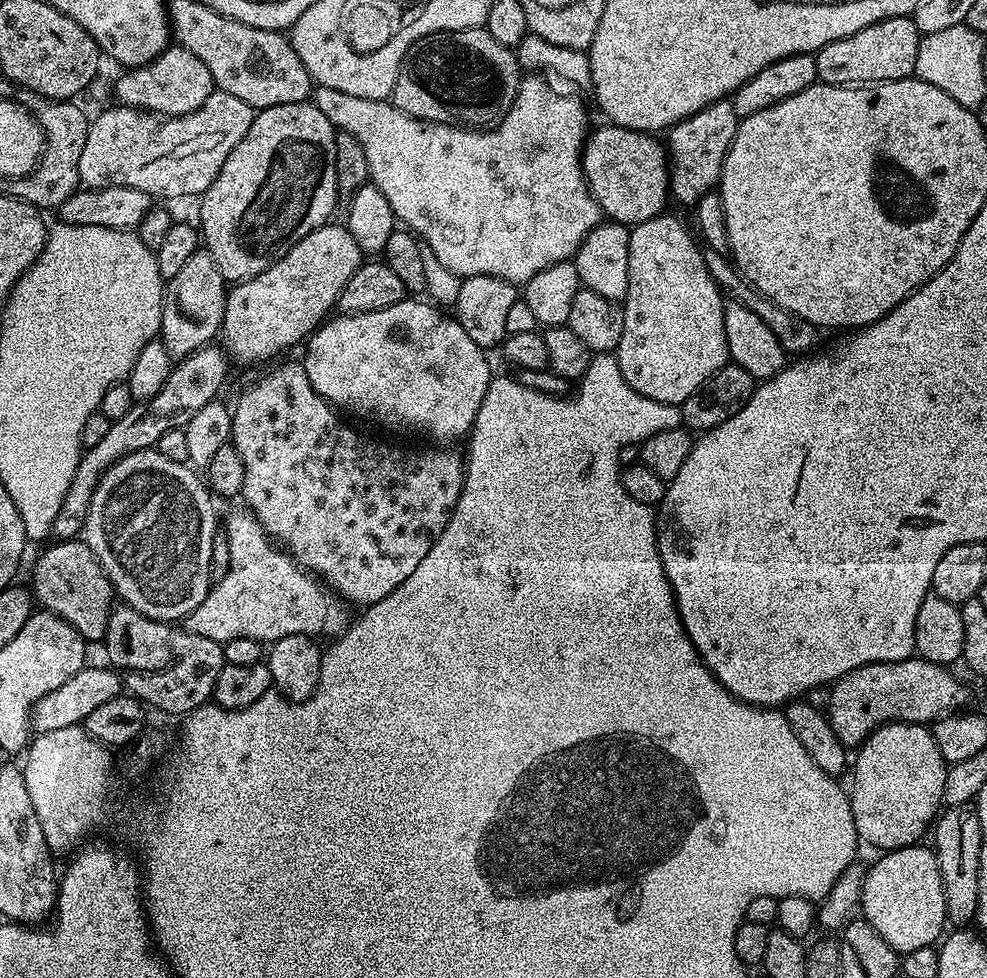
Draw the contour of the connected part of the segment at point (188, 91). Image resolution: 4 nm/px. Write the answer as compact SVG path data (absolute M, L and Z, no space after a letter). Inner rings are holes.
M169 46L156 60L137 68L121 71L116 80L116 96L126 108L139 108L161 117L190 114L210 98L214 90L210 70L206 70L206 62L190 54L190 50L179 46Z

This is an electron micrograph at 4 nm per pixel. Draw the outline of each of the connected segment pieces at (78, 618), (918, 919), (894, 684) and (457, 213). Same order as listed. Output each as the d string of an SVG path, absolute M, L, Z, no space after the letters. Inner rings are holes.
M83 539L61 540L48 546L32 568L30 591L35 603L41 609L61 616L67 624L74 626L74 630L78 630L86 642L103 641L114 607L114 589L104 573L104 567Z
M920 847L885 851L881 855L884 857L874 861L872 869L869 867L864 873L859 911L897 954L933 947L948 920L940 863L931 847Z
M909 658L898 662L882 662L881 664L867 664L858 670L850 670L841 680L831 685L828 696L828 708L826 715L828 721L834 726L834 734L846 746L859 746L868 739L868 735L875 728L884 724L923 724L931 725L941 716L965 707L968 700L968 692L951 676L949 669L943 664L935 664L929 660Z
M540 74L525 75L520 81L520 89L516 91L516 97L508 113L500 119L499 124L487 130L473 130L455 124L435 124L429 120L419 120L398 110L396 105L388 100L363 100L354 98L354 94L342 94L338 90L329 88L317 87L314 92L314 103L318 106L318 110L322 110L322 114L326 114L326 118L330 118L333 128L348 132L357 140L366 158L370 183L378 186L382 194L386 194L386 202L390 202L390 210L394 210L397 221L407 231L419 237L423 244L430 246L430 250L434 250L434 258L438 258L438 262L442 262L446 270L461 278L493 276L523 286L530 278L534 278L534 274L538 274L538 270L546 270L546 266L554 266L563 260L572 260L586 234L590 234L590 230L602 220L598 202L592 197L592 191L584 181L582 149L590 131L588 116L584 113L584 104L564 92L555 92L544 80L547 79Z

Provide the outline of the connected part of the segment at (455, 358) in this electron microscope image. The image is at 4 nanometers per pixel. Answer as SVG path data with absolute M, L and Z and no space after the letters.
M412 298L406 306L356 312L353 316L336 314L325 319L307 337L308 349L304 352L302 363L316 393L337 409L345 408L348 412L369 416L388 428L428 432L432 442L452 442L448 440L471 433L494 371L484 357L487 356L485 349L477 346L474 338L462 330L456 319L448 317L447 320L439 307L421 300Z

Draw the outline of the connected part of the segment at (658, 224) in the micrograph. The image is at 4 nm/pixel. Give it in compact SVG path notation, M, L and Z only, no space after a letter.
M661 214L641 224L631 225L630 286L622 302L624 325L614 355L620 364L622 378L626 378L638 394L646 394L646 398L654 398L654 402L678 406L723 364L729 363L730 357L724 325L725 297L706 270L704 253L697 237L690 228L688 233L687 226L678 217L668 215Z

